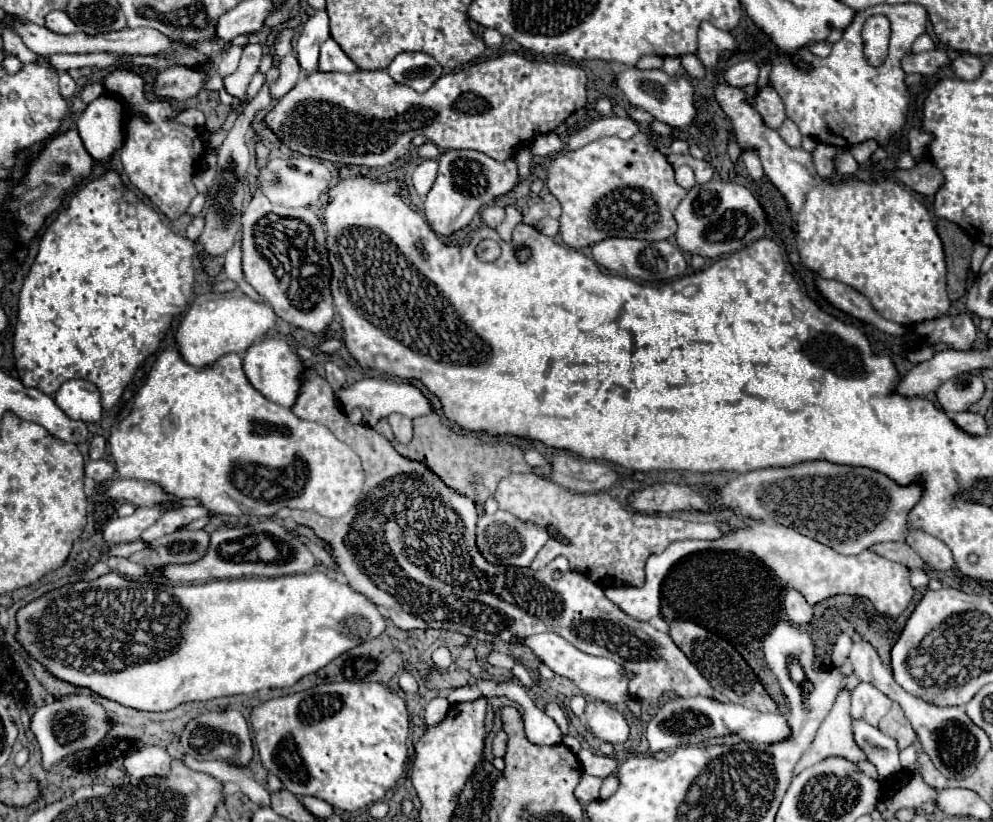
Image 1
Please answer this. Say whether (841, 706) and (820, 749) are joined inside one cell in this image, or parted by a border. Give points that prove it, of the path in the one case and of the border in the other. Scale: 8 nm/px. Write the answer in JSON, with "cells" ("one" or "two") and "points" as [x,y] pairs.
{"cells":"one","points":[[830,728]]}

